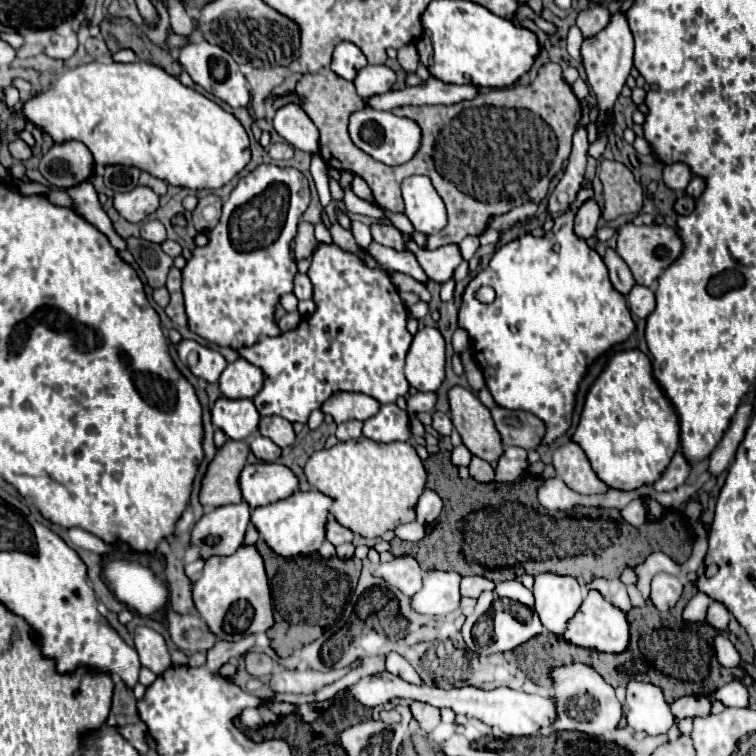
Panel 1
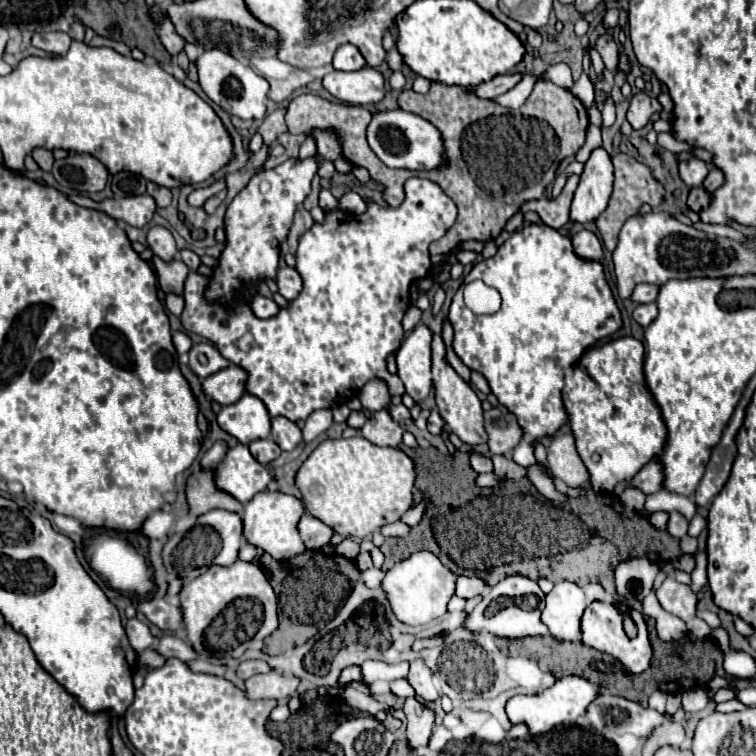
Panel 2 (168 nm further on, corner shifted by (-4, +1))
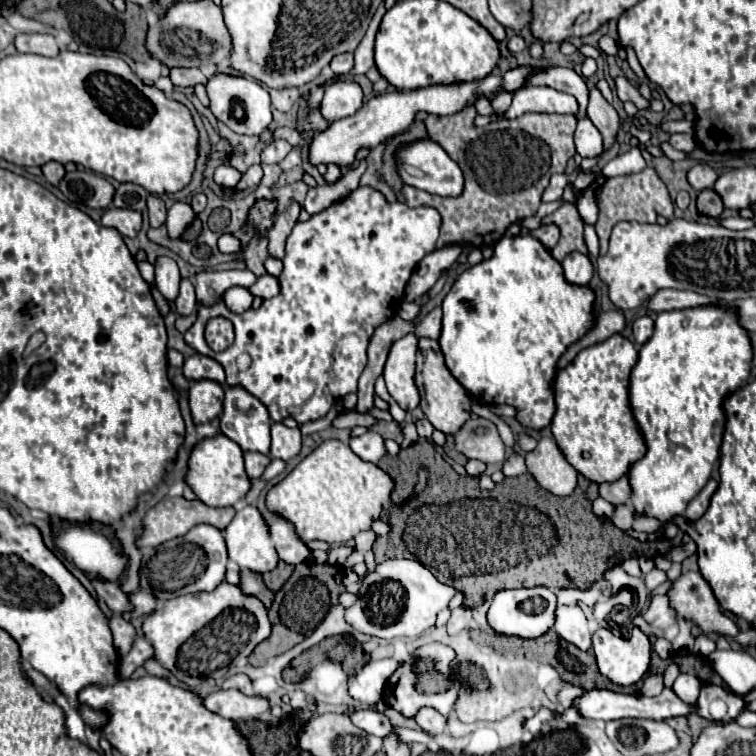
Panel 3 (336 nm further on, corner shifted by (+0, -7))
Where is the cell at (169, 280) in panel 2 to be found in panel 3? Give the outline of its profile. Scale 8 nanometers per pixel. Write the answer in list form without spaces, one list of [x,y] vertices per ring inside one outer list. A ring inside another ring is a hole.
[[[181,279],[181,289],[175,299],[175,309],[179,315],[191,315],[195,309],[195,297],[193,297],[193,283],[189,279]]]

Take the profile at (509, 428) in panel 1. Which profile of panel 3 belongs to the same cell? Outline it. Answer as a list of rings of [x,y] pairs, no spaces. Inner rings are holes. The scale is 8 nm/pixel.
[[[469,419],[455,433],[455,447],[467,459],[479,459],[483,463],[505,461],[505,445],[499,437],[497,425],[489,419]]]

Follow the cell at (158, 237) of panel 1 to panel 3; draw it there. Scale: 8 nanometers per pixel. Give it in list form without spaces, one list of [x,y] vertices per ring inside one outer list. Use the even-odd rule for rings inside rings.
[[[157,257],[155,283],[157,283],[157,289],[161,291],[161,295],[165,299],[173,301],[177,297],[179,281],[181,281],[181,275],[179,275],[177,263],[171,257]]]

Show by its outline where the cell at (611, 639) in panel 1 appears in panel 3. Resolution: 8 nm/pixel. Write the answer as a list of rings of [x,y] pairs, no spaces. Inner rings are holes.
[[[639,627],[629,639],[617,637],[609,629],[597,629],[593,633],[593,651],[599,671],[617,685],[633,685],[649,669],[651,643]]]

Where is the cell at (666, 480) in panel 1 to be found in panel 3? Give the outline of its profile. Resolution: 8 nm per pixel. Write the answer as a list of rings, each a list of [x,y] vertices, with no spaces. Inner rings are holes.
[[[621,477],[619,481],[599,485],[599,495],[601,495],[603,499],[607,499],[609,503],[613,503],[613,505],[629,503],[629,495],[631,495],[629,477]]]

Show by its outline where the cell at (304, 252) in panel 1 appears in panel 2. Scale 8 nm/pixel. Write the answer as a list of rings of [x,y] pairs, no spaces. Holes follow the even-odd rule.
[[[299,207],[299,209],[295,211],[293,225],[291,225],[289,235],[287,235],[289,253],[295,253],[295,249],[297,249],[297,239],[299,239],[299,235],[301,235],[301,231],[307,231],[311,225],[313,225],[313,217],[309,215],[309,211],[307,211],[305,207]]]

